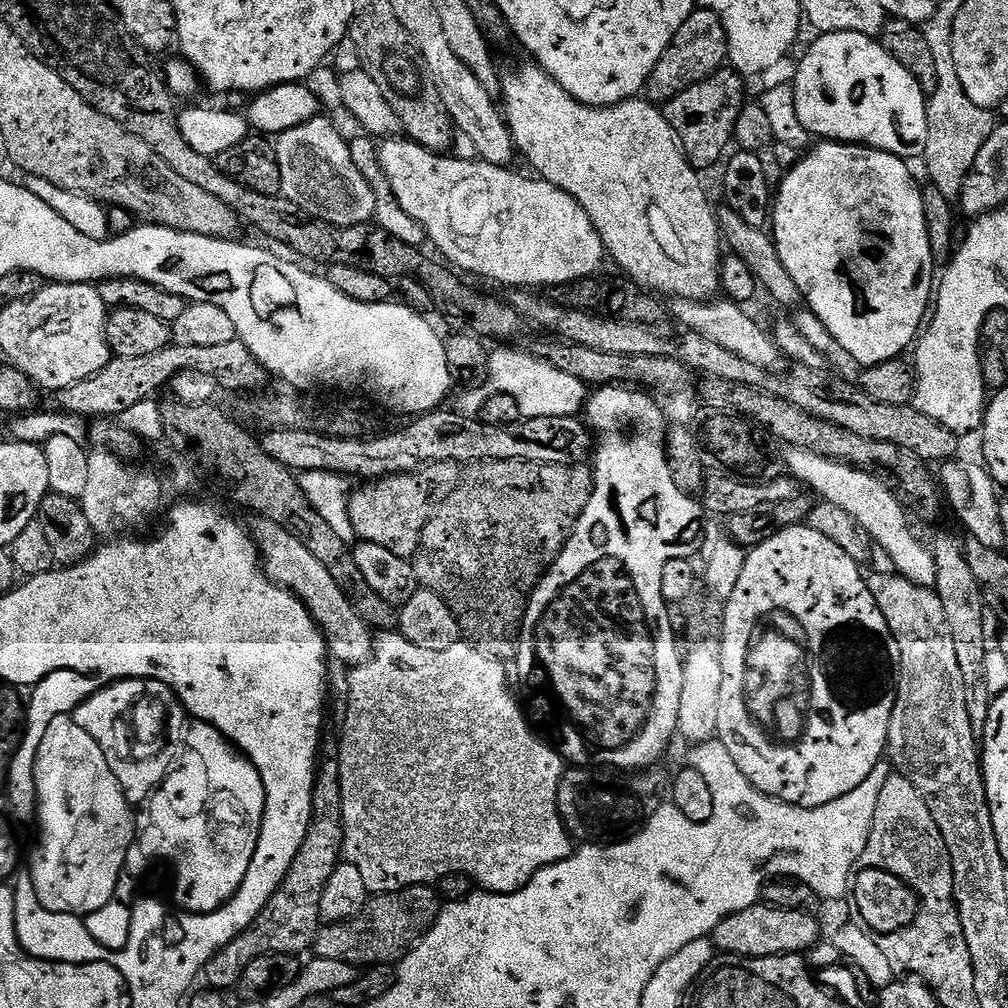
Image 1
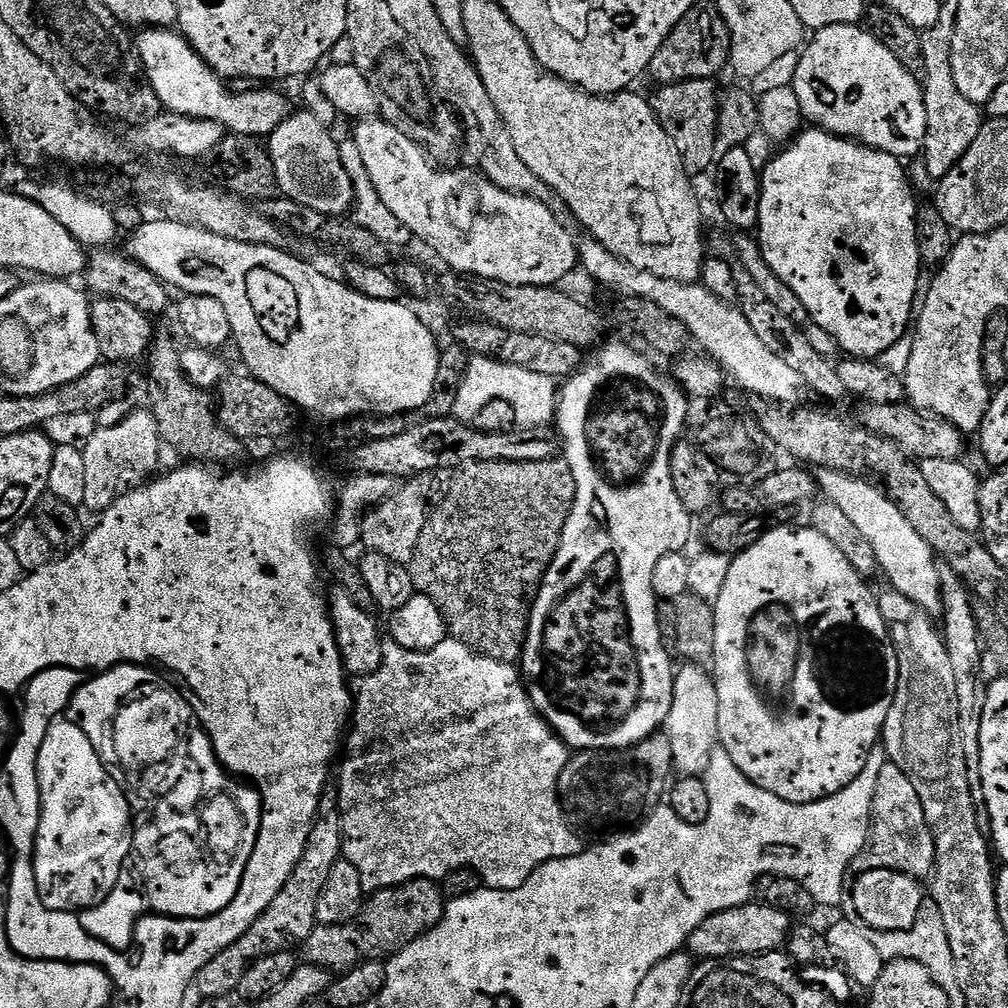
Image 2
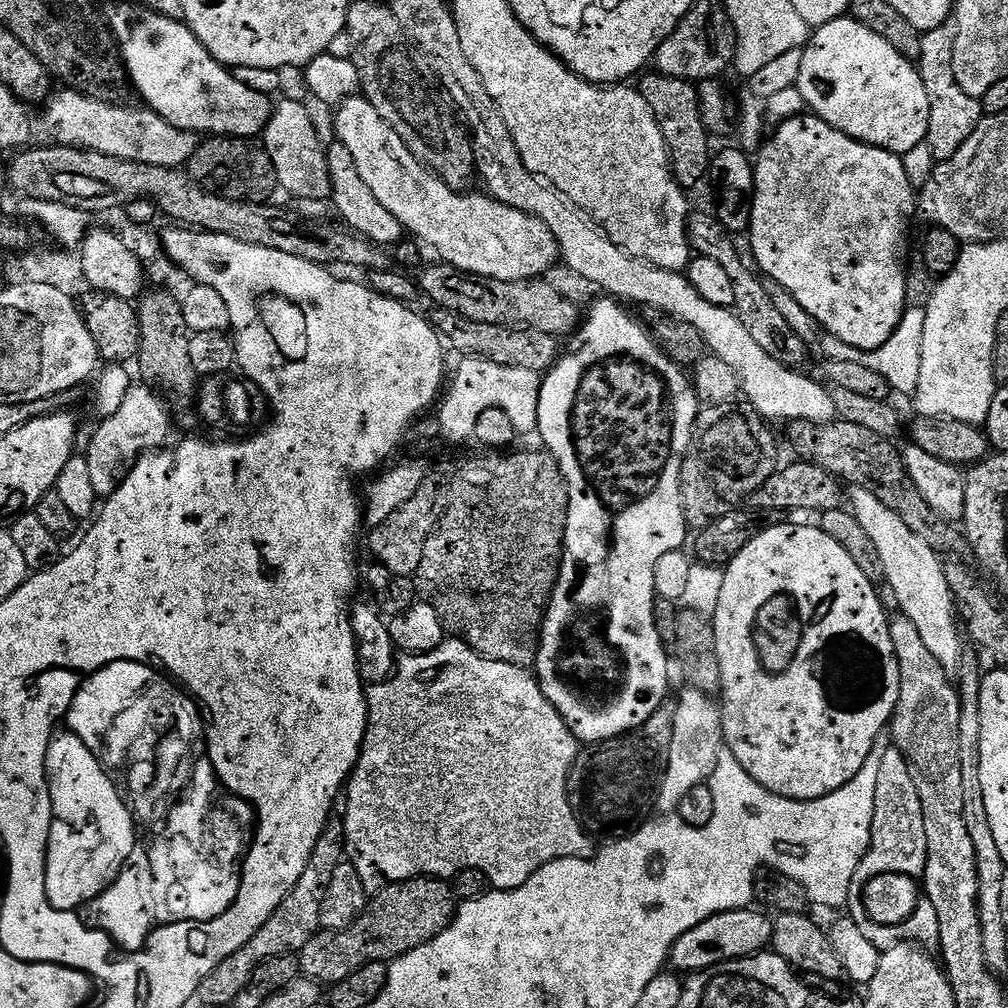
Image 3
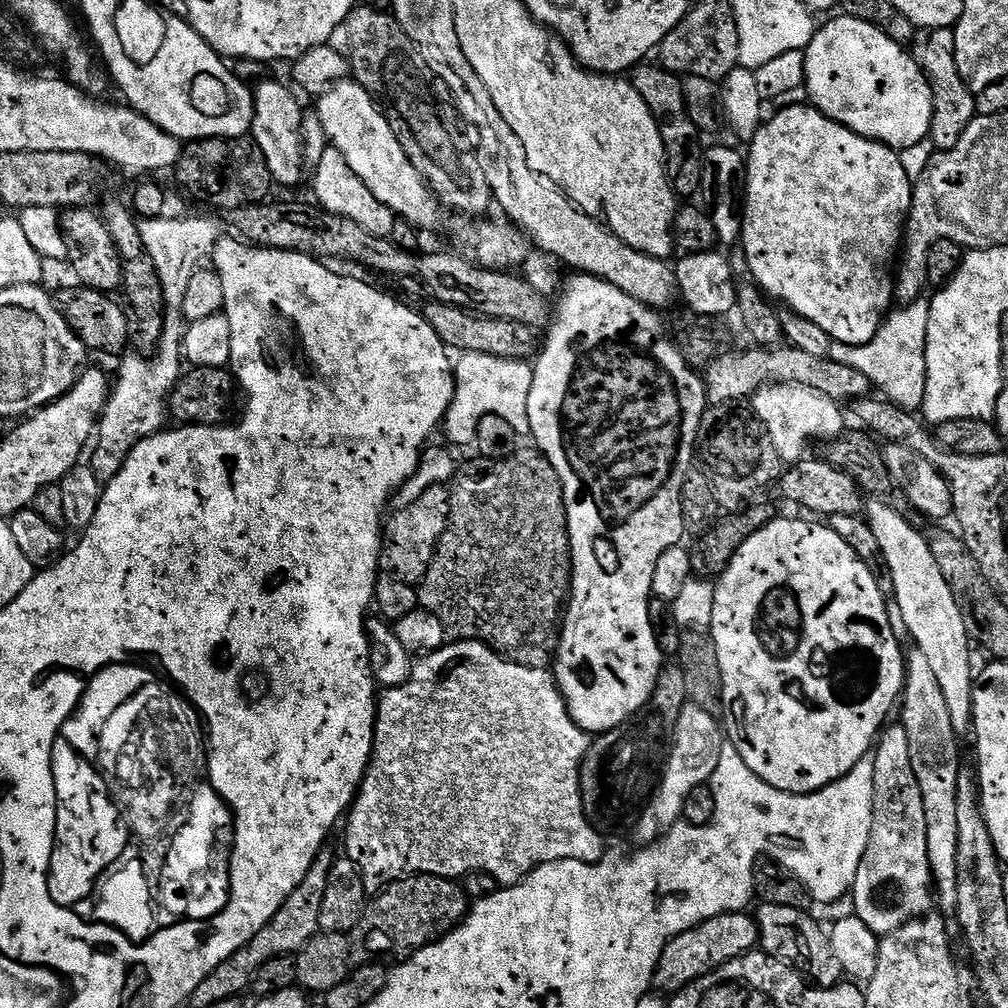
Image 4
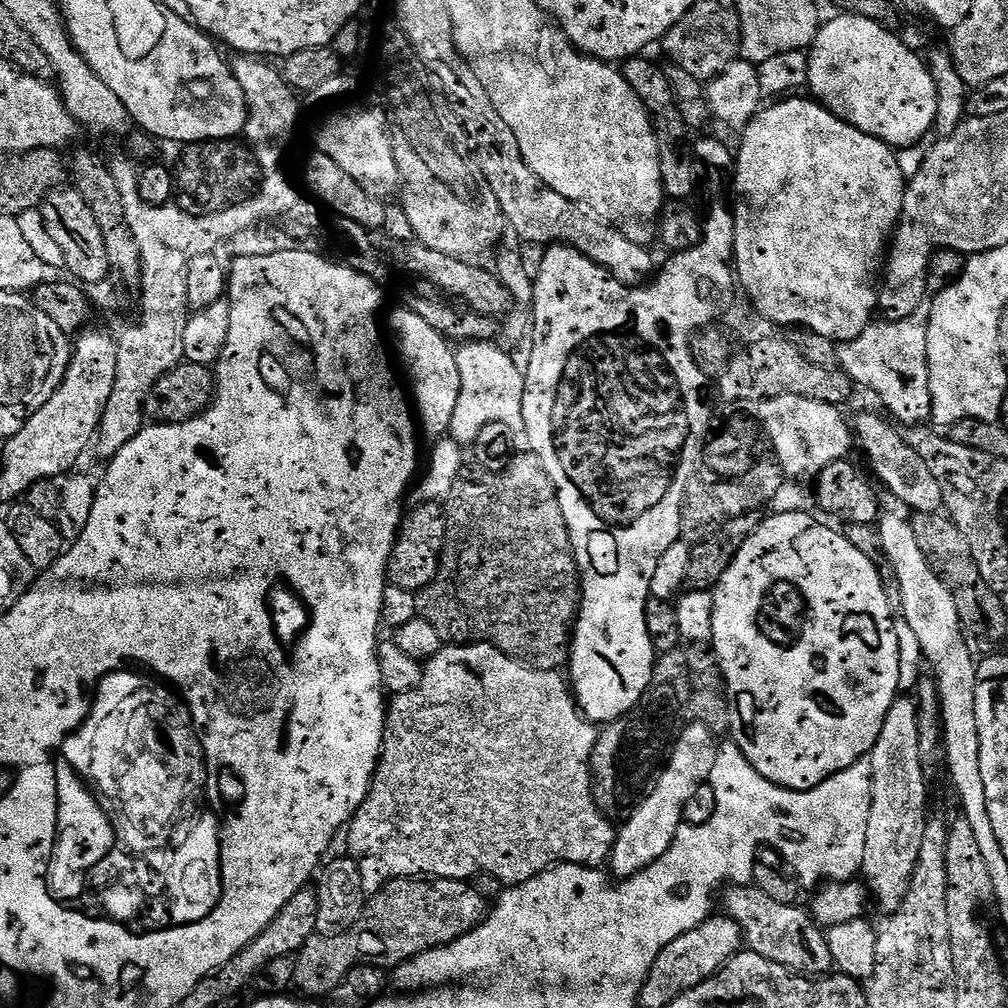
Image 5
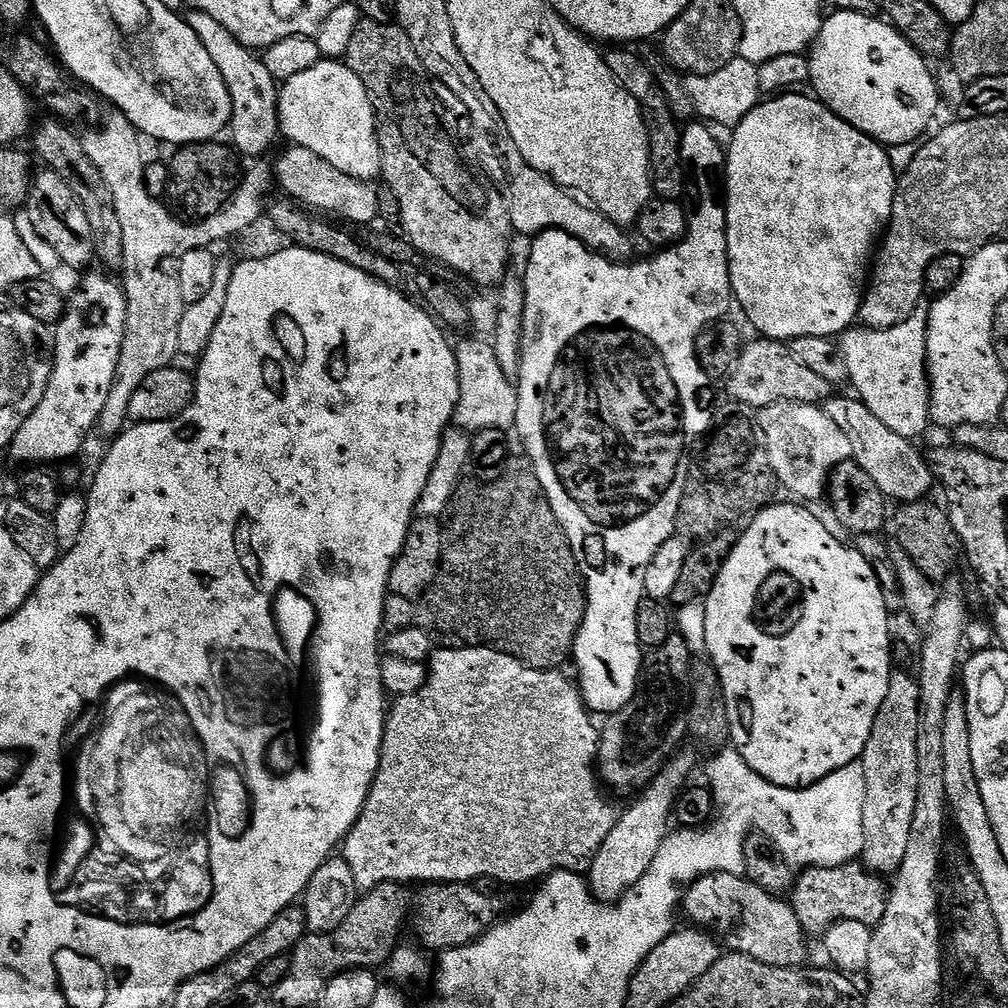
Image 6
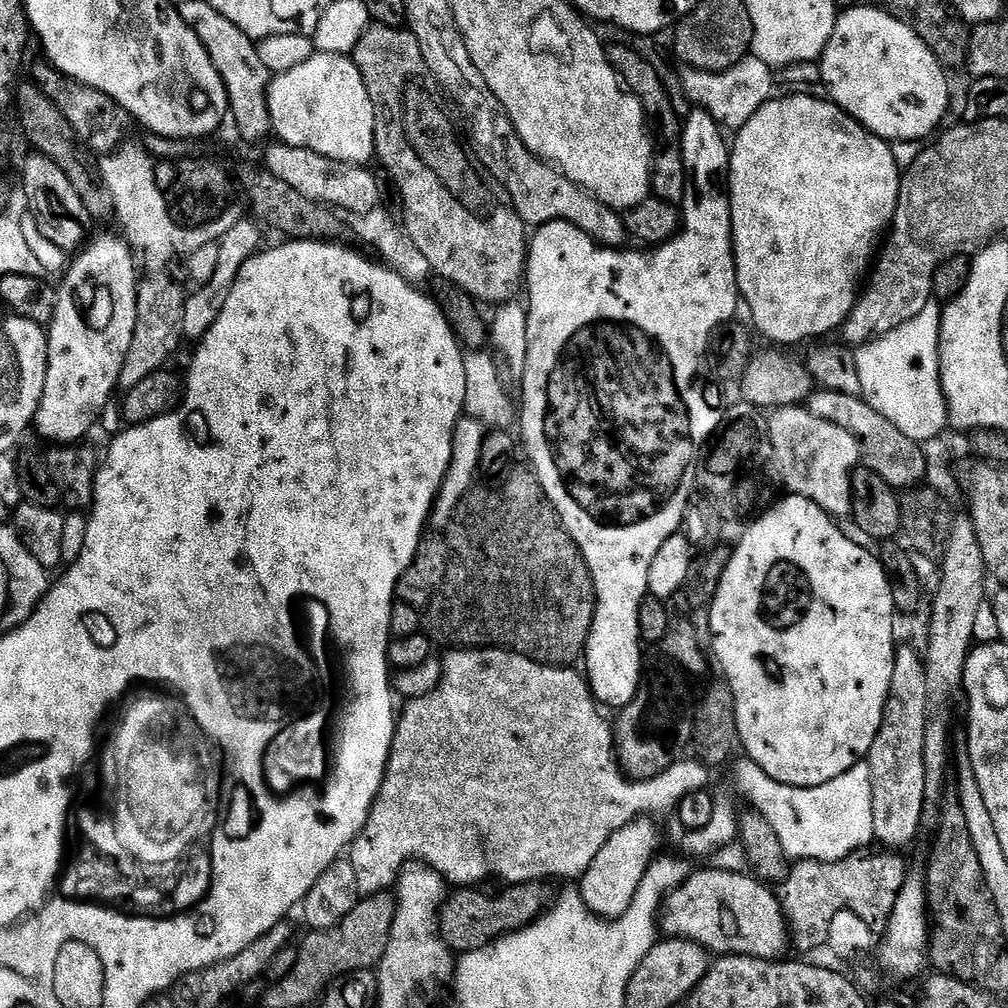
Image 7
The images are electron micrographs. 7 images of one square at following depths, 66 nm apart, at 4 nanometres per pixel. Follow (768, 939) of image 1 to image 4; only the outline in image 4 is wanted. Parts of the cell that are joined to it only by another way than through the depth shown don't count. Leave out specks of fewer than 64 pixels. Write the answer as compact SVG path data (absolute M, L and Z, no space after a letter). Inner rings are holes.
M747 911L723 912L721 916L710 918L698 927L675 936L662 952L662 958L656 966L653 987L664 994L678 993L697 978L753 951L760 943L760 932L755 919L748 915Z

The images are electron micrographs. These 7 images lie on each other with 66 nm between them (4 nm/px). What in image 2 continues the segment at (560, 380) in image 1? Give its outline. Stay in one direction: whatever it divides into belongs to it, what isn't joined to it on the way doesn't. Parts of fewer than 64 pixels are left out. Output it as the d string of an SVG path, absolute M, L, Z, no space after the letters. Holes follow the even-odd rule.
M476 356L469 363L464 378L460 382L453 417L464 423L473 423L479 411L488 402L502 400L514 407L516 423L519 427L547 427L555 417L557 399L558 384L553 377L537 374L517 365L504 364L500 360Z

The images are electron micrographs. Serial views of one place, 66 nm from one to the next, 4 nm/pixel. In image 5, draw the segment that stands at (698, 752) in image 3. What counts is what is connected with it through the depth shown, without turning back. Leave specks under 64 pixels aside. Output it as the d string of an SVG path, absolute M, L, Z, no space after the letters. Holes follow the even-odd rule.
M689 722L676 737L676 745L664 773L656 779L656 787L639 804L632 815L619 825L610 853L610 872L613 877L627 878L648 868L670 850L676 832L684 818L684 807L698 786L709 783L714 776L714 762L718 751L717 737L699 722Z

